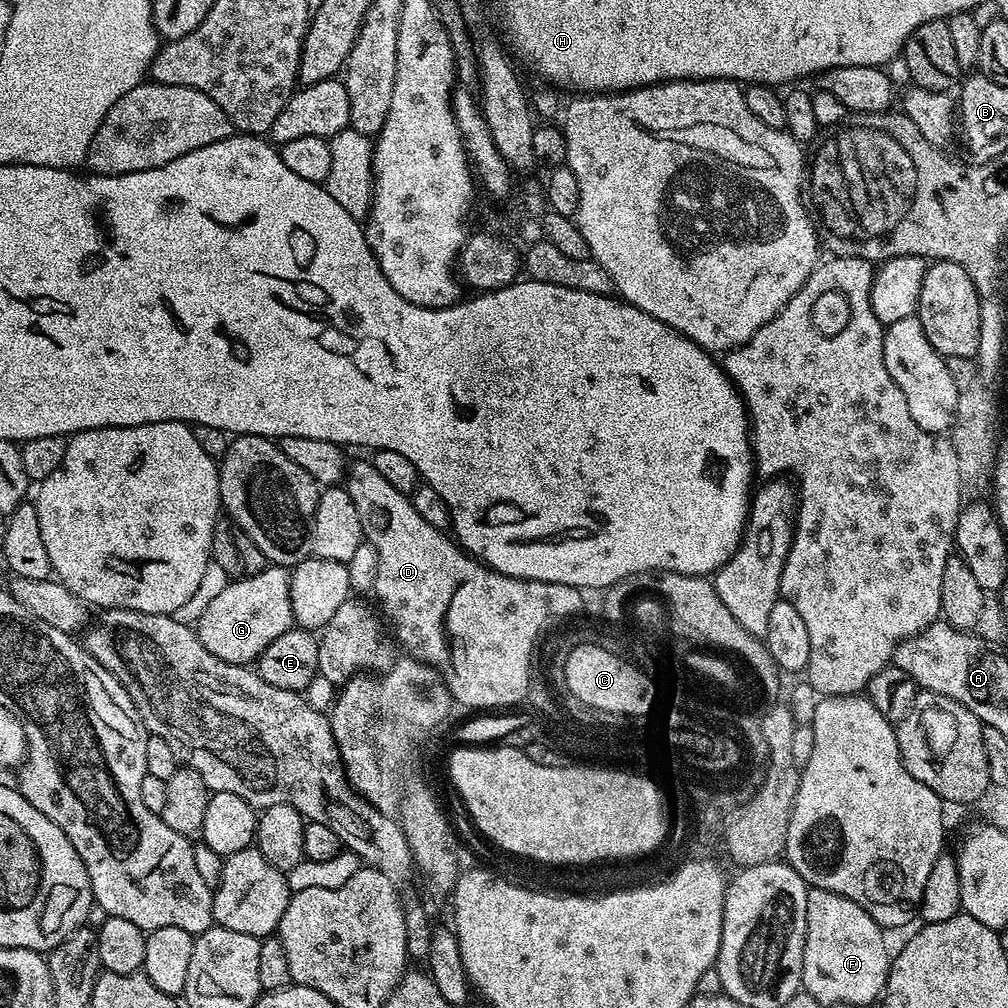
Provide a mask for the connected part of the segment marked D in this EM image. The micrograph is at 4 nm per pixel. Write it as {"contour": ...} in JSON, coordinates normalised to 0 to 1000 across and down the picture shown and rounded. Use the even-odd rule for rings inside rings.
{"contour":[[[368,455],[353,456],[350,460],[348,457],[344,461],[343,483],[351,498],[351,506],[355,506],[363,536],[374,544],[375,562],[371,590],[373,589],[373,595],[377,598],[376,606],[380,614],[387,623],[389,618],[388,626],[404,650],[417,655],[420,660],[440,665],[440,631],[437,631],[437,607],[440,607],[440,599],[444,599],[444,579],[460,575],[460,554],[465,549],[461,548],[443,527],[425,521],[415,511],[415,506],[411,506],[408,495],[402,489],[391,486],[391,482],[387,482],[387,478],[383,478],[383,474],[379,474],[379,470],[371,466]]]}

